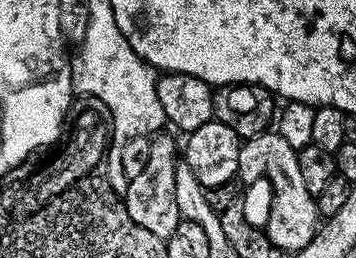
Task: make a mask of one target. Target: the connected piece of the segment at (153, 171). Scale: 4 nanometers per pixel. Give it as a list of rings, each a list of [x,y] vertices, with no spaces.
[[[166,131],[153,134],[149,140],[151,146],[144,171],[128,181],[126,193],[124,189],[124,200],[128,215],[132,215],[137,225],[144,227],[144,231],[152,231],[152,235],[167,239],[176,231],[178,223],[184,217],[181,207],[178,206],[180,193],[176,189],[176,171],[174,170],[180,149],[179,146],[178,149],[174,146],[173,139],[166,134]]]

